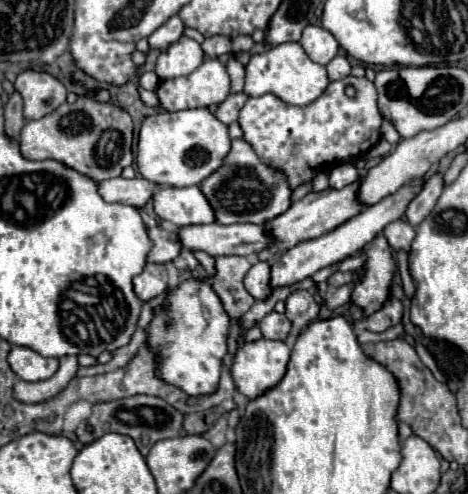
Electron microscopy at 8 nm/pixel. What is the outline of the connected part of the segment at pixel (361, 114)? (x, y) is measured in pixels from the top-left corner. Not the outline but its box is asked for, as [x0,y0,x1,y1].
[240,75,382,189]

